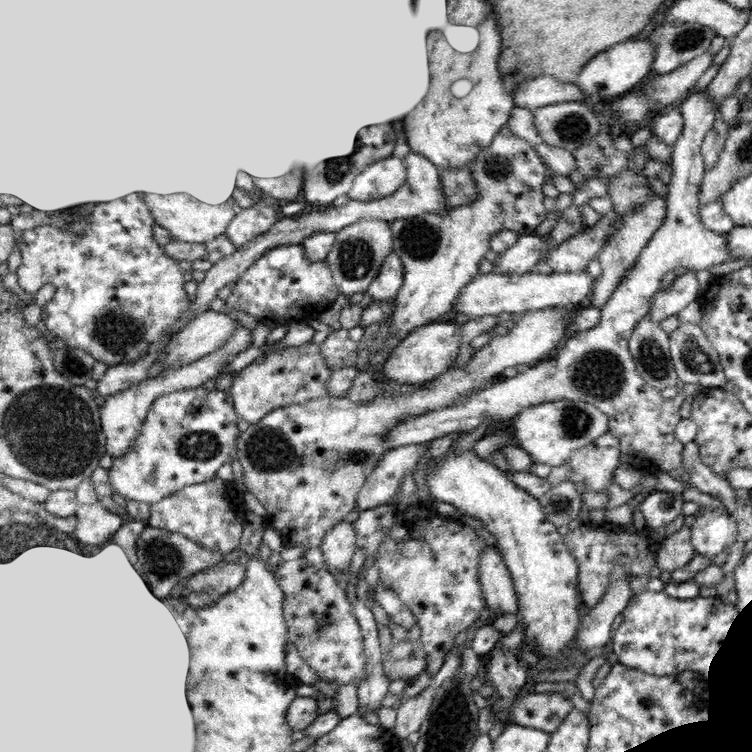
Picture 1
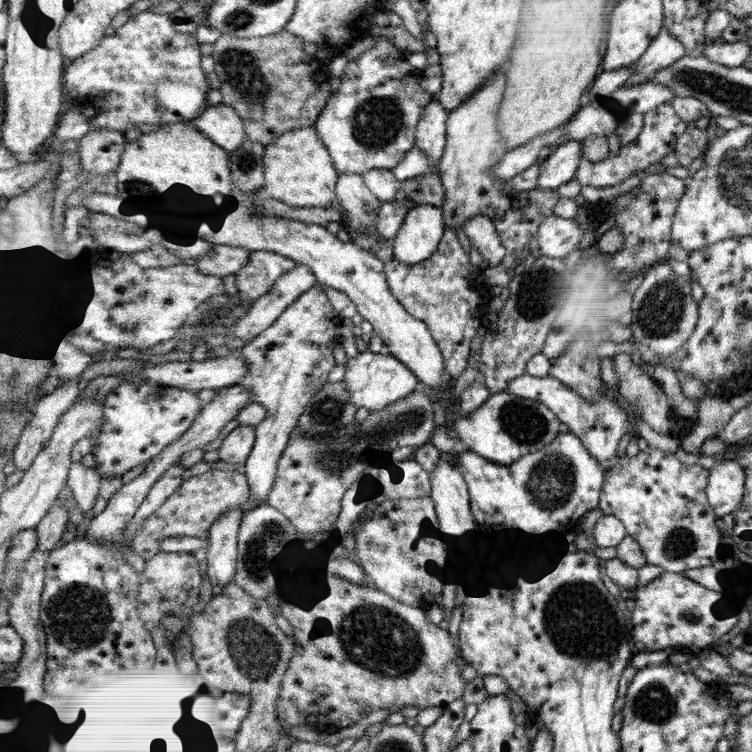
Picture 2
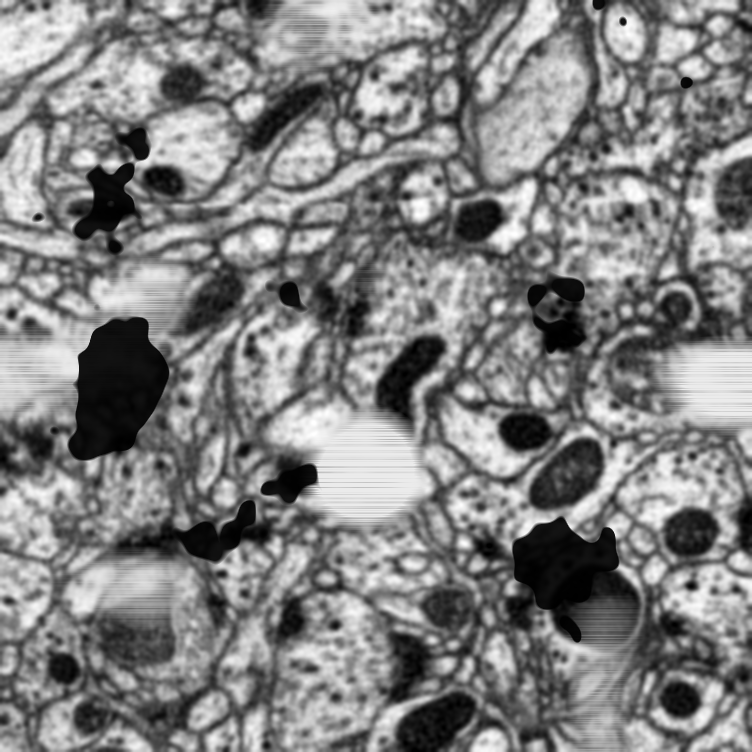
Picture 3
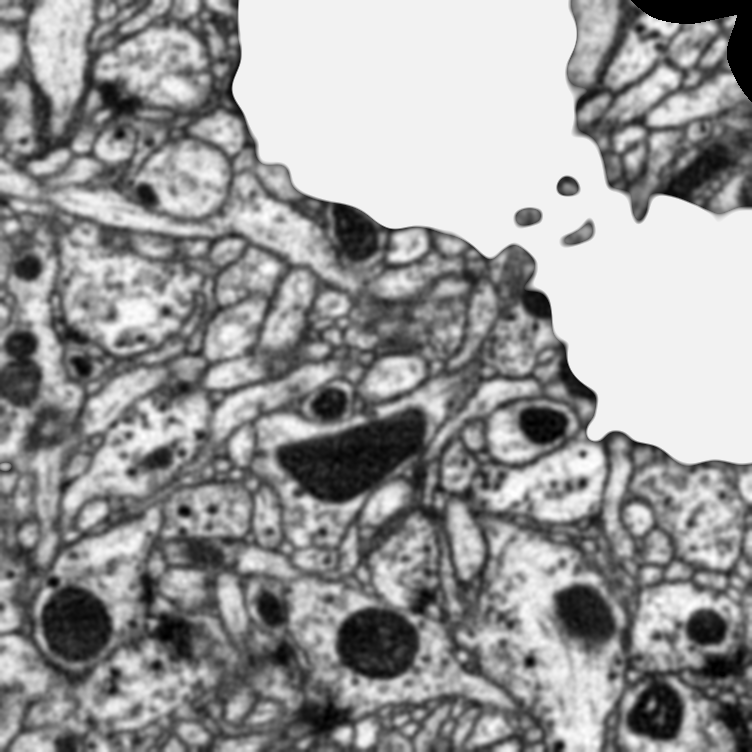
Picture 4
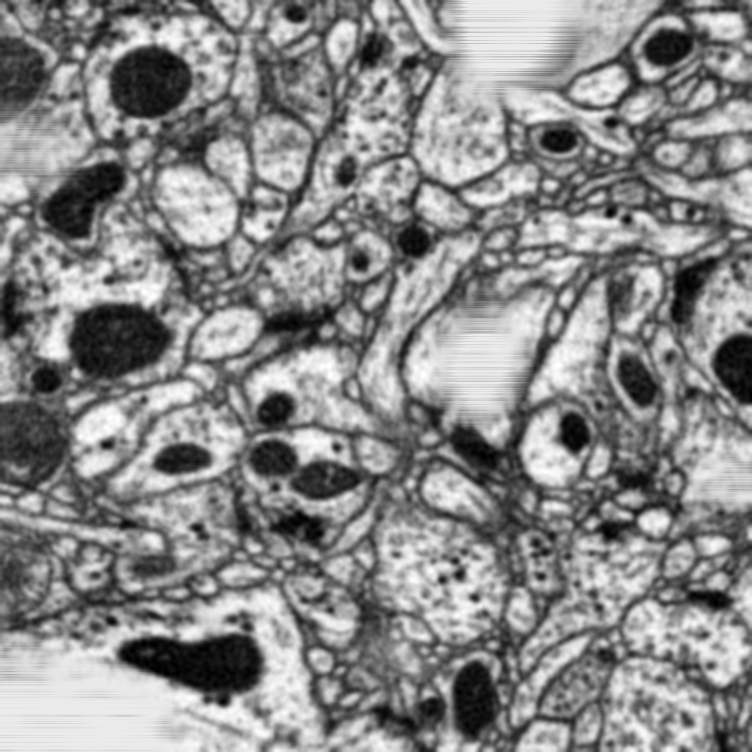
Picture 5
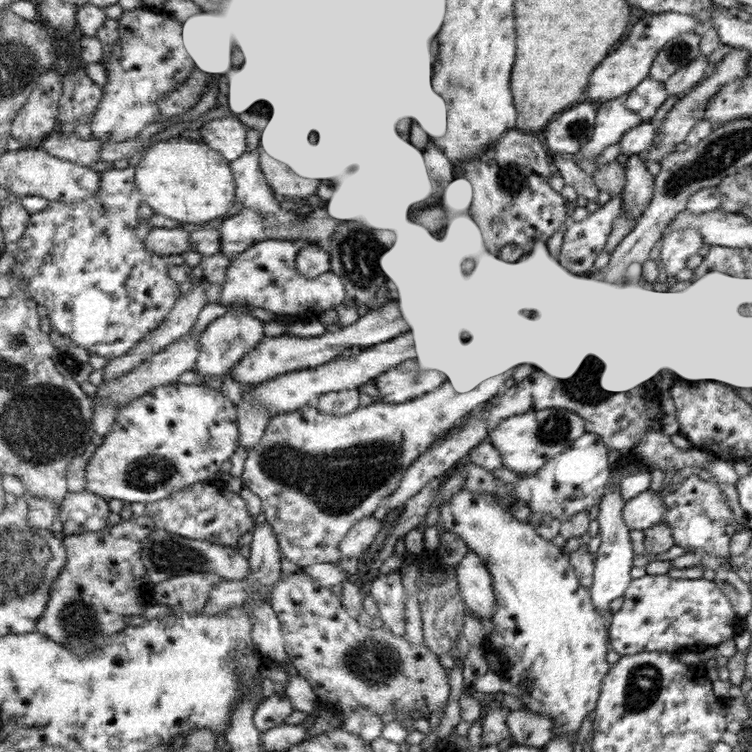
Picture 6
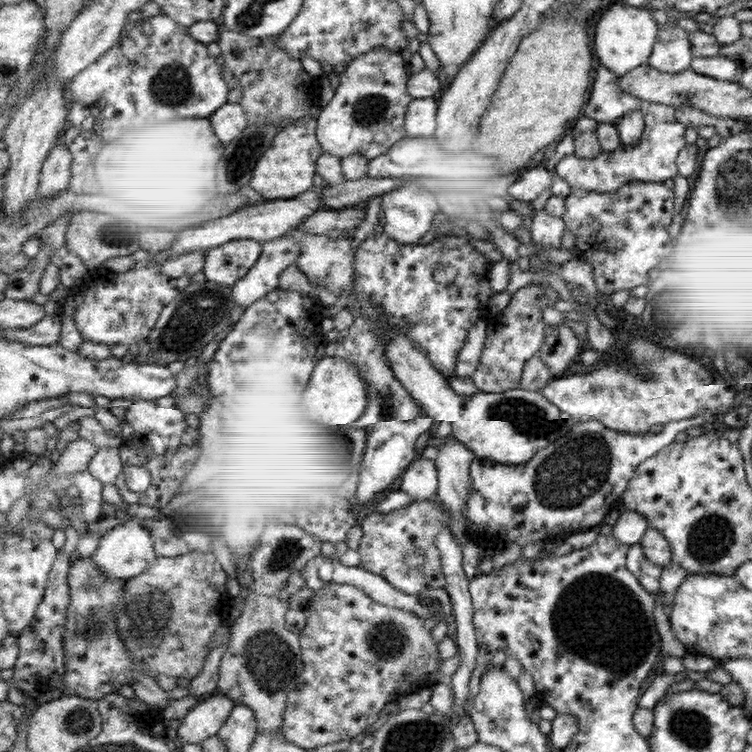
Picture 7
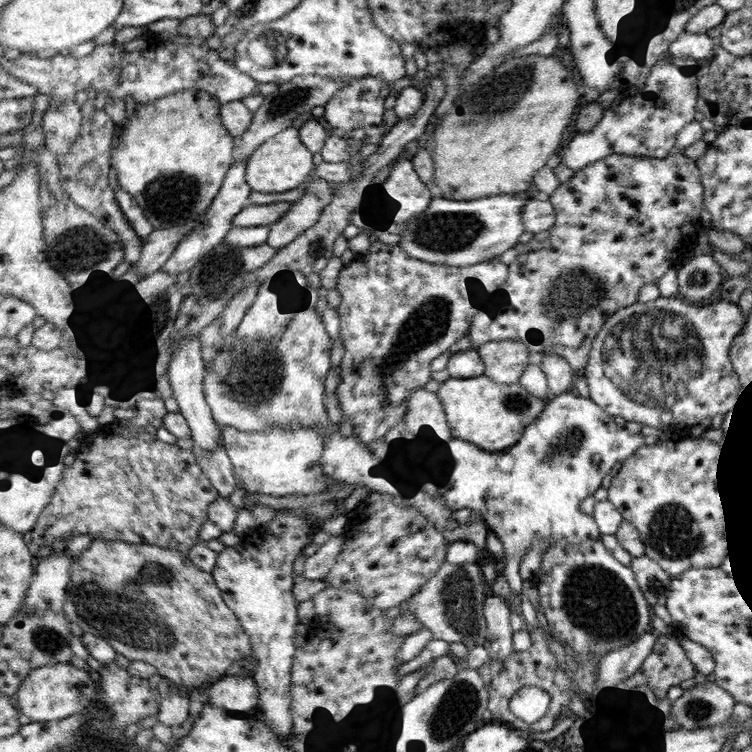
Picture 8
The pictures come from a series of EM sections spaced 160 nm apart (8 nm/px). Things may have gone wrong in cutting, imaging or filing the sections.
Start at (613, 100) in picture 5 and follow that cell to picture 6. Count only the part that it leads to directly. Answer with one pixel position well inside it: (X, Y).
(632, 64)

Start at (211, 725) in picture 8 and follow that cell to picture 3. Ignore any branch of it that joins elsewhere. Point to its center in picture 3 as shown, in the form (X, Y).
(222, 749)

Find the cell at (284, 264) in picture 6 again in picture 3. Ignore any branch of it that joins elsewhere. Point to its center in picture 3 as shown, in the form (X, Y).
(262, 243)

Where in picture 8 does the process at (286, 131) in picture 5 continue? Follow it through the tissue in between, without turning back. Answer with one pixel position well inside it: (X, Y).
(284, 163)

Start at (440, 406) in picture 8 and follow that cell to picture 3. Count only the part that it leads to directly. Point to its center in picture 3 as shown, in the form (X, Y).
(441, 460)

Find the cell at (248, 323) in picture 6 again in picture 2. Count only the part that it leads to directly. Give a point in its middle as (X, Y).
(267, 311)

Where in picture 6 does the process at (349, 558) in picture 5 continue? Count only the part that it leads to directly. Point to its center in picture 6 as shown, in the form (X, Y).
(361, 539)

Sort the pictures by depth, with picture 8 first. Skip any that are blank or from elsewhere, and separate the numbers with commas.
8, 3, 7, 2, 4, 6, 1, 5

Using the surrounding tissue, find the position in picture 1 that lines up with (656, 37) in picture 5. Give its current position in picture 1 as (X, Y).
(665, 28)

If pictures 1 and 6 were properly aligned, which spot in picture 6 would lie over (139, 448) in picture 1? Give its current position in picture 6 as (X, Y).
(133, 445)

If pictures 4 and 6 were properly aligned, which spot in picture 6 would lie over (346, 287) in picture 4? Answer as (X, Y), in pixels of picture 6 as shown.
(349, 289)

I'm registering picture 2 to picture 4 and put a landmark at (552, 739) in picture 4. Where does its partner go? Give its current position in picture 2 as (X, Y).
(553, 740)

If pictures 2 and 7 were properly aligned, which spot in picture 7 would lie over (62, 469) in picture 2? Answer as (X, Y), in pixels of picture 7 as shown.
(82, 471)

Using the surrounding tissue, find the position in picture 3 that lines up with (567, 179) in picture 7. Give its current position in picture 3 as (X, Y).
(571, 181)

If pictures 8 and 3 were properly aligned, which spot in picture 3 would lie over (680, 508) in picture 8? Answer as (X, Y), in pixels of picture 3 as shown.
(694, 506)

